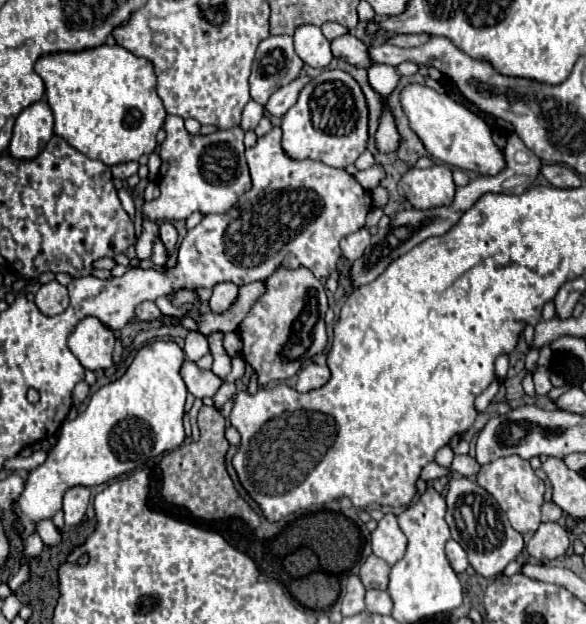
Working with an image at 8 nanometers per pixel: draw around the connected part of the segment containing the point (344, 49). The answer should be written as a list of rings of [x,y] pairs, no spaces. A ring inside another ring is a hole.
[[[346,34],[346,36],[332,40],[332,54],[336,58],[346,60],[348,64],[352,64],[356,68],[364,68],[364,70],[368,70],[370,66],[376,64],[368,52],[368,46],[352,34]]]

